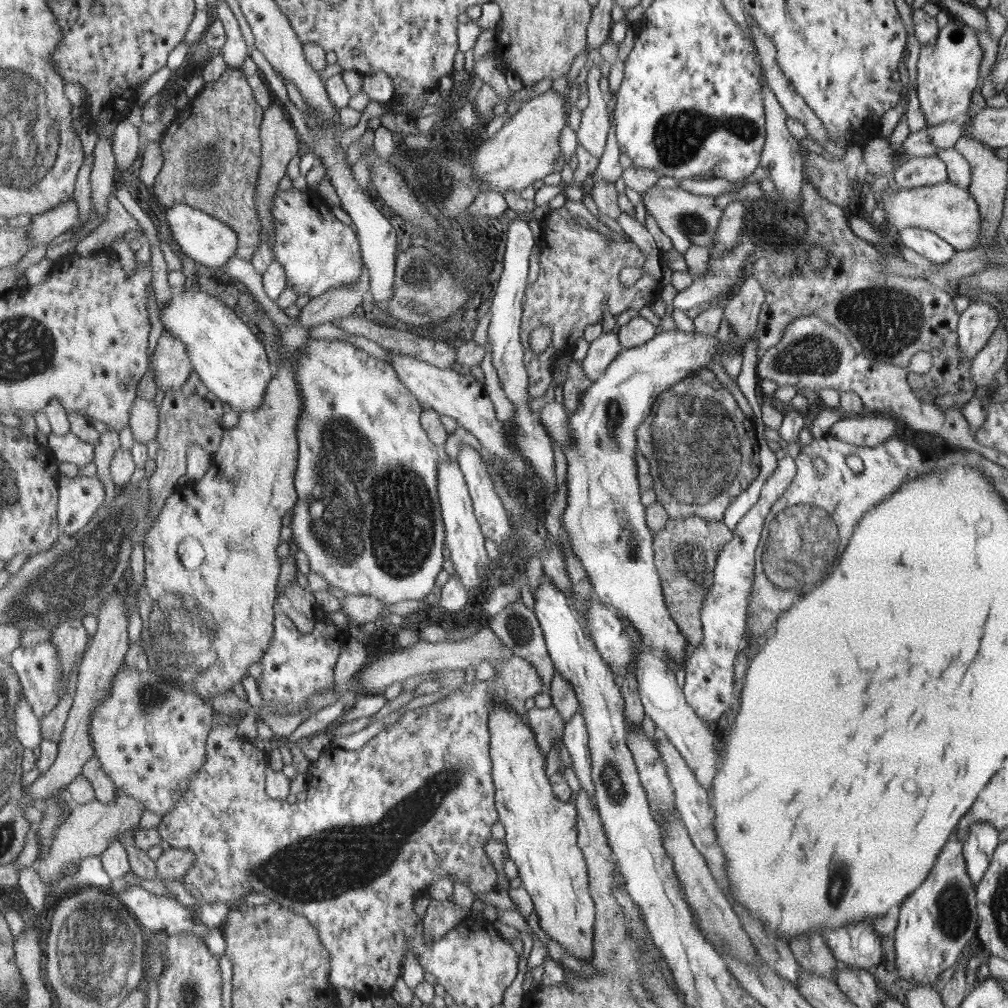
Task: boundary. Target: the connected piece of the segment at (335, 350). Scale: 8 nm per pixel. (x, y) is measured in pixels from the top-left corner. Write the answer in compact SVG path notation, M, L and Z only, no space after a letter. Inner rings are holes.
M308 339L304 344L305 352L297 356L294 364L297 381L303 398L303 412L298 419L298 440L301 446L301 458L295 485L298 491L298 502L294 506L294 517L289 528L288 538L296 540L299 550L305 552L310 562L311 570L322 575L328 585L338 586L348 595L368 595L379 598L388 608L391 604L402 600L424 599L432 590L436 576L442 570L442 546L444 546L444 525L442 524L441 506L438 506L437 468L438 454L436 446L429 439L421 426L420 416L424 406L421 401L398 378L397 371L390 362L374 358L371 353L358 348L341 339Z

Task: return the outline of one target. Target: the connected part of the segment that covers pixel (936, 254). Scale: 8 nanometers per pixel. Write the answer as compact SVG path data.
M906 227L899 233L899 245L912 248L932 263L943 263L954 256L955 248L935 232L920 227Z

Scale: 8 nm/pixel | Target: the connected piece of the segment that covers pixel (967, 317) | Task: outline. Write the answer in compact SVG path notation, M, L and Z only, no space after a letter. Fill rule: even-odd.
M976 301L968 305L959 317L959 358L961 361L972 361L1000 324L998 312L989 303Z

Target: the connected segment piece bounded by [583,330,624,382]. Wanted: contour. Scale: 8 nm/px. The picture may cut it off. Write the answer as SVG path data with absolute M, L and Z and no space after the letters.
M617 330L603 332L590 343L583 359L583 369L587 377L594 382L623 349Z

